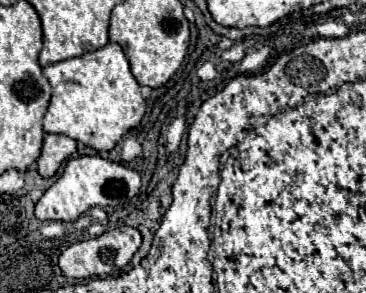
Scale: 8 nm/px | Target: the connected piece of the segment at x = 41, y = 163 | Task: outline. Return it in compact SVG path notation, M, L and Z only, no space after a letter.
M46 134L42 154L38 158L38 172L44 178L50 178L58 172L58 168L76 154L76 140L64 134Z

